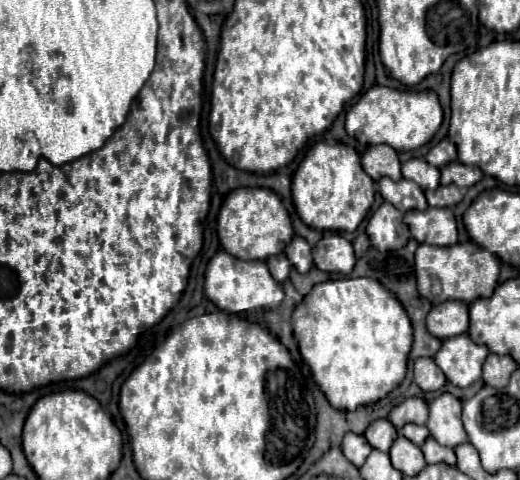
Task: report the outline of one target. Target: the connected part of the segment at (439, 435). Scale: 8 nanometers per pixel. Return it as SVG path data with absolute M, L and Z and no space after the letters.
M442 393L434 401L430 401L430 417L426 427L440 445L456 447L468 441L466 431L462 429L460 411L462 401L456 399L452 393Z

